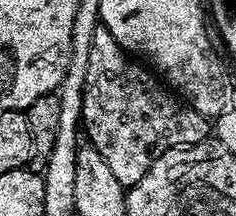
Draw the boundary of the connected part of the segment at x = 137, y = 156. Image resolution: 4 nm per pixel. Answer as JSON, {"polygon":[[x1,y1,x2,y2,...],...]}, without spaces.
{"polygon":[[98,26,94,34,94,44,88,53,82,127,85,138,98,150,100,157,104,157,104,162,108,164,108,169,112,169,116,181,120,181,127,189,134,187,136,181,140,181,140,177,148,173,148,169,165,151,173,151,191,143,207,142,212,135,212,123,207,116,196,113,196,109,192,109,189,103,179,98,169,86,163,85,157,78,154,80,149,73,151,74,141,62,135,61,122,50,121,45,107,33,105,27]]}

